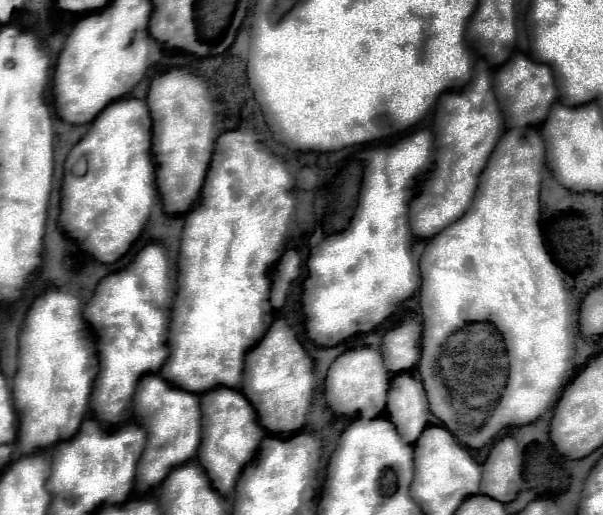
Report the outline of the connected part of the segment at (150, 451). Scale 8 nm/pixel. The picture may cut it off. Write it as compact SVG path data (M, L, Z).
M157 374L143 376L133 396L131 418L137 420L147 430L147 444L137 464L137 480L135 480L135 496L137 496L137 492L149 492L149 488L159 488L161 480L165 480L165 472L169 472L173 464L185 464L185 460L193 460L197 444L201 440L199 394L175 388Z

